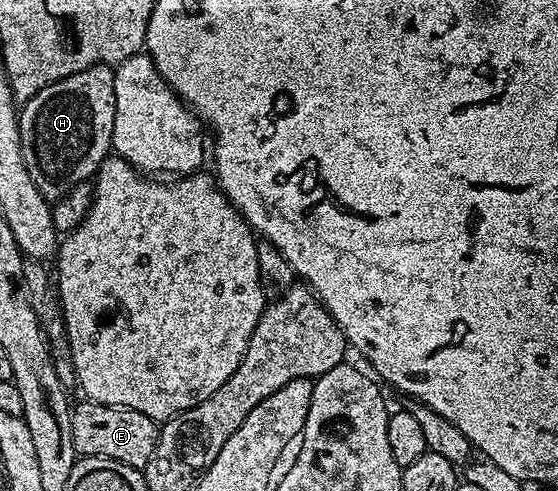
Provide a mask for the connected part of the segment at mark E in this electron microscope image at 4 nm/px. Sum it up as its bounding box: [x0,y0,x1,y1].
[70,399,159,470]

